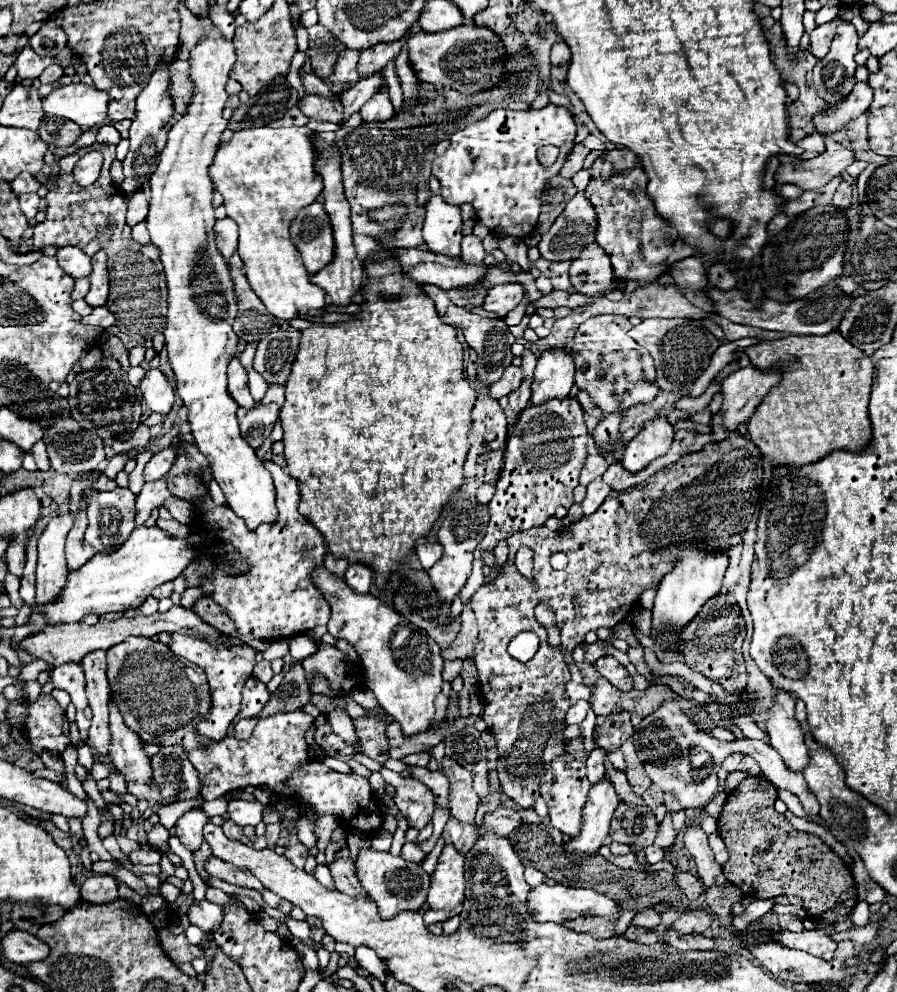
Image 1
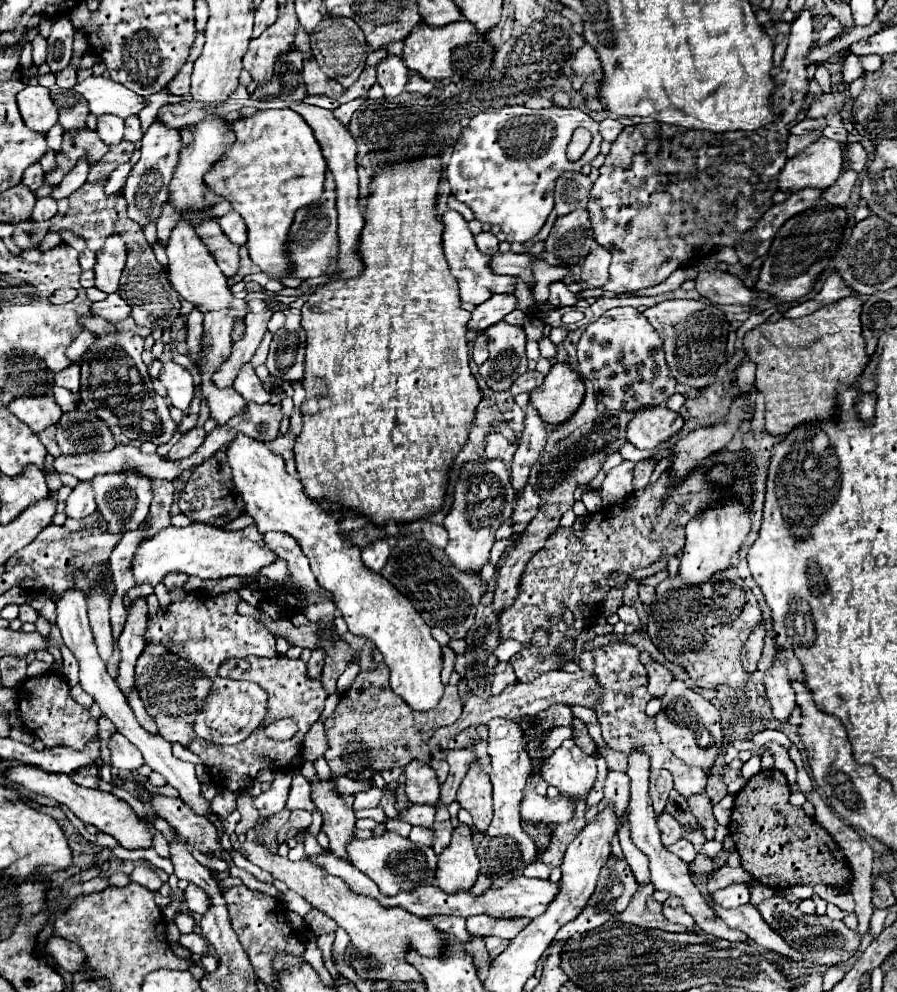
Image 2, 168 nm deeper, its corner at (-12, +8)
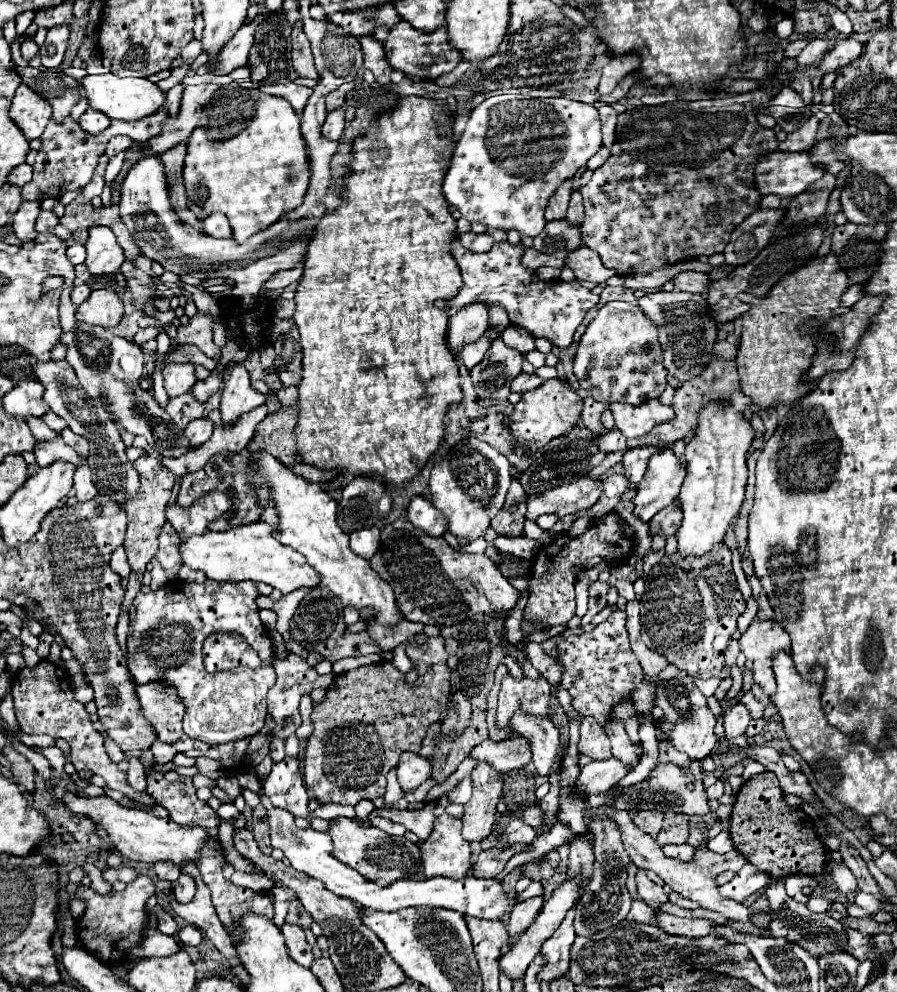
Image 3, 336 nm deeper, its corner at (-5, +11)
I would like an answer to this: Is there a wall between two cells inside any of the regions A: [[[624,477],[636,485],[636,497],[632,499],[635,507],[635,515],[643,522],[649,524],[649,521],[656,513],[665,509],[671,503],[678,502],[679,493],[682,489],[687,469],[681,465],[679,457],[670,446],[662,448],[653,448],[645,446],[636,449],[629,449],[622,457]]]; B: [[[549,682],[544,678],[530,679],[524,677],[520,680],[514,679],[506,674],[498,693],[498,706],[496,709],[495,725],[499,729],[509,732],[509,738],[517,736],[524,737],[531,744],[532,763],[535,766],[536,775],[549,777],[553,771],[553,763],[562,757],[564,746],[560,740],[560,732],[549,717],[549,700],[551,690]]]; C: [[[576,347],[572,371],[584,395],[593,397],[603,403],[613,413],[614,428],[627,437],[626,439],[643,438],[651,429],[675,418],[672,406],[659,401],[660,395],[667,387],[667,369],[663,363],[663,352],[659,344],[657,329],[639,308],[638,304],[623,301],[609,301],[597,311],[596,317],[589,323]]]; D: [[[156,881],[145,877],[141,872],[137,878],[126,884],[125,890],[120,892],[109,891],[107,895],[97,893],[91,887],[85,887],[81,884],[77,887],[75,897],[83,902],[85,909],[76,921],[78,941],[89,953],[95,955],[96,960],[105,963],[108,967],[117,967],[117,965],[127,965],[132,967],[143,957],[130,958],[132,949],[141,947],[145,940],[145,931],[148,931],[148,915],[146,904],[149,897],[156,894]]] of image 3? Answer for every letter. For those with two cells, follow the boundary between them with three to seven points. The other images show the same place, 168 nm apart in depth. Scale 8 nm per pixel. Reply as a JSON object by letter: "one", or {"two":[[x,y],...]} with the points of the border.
{"A":{"two":[[658,448],[648,459],[644,474],[637,485]]},"B":{"two":[[547,718],[545,716],[523,713],[518,710],[510,719],[511,728],[517,735]]},"C":{"two":[[658,399],[648,400],[640,404],[613,402],[608,406]]},"D":"one"}

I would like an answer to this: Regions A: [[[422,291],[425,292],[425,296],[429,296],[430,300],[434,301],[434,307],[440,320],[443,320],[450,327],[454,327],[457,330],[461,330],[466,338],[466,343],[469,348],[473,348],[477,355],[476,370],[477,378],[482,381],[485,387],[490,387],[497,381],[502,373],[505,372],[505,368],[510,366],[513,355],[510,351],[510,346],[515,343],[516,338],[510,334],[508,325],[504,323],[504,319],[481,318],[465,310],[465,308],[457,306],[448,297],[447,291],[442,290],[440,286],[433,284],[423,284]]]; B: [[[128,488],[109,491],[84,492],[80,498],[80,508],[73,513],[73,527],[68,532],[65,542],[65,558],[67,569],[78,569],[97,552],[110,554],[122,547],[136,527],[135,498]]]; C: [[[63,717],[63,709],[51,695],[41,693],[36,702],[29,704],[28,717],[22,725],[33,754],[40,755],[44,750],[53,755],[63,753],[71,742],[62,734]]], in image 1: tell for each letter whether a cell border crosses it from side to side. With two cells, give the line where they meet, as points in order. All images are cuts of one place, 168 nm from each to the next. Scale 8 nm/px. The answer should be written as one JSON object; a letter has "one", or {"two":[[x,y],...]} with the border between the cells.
{"A":"one","B":{"two":[[89,492],[90,498],[86,511],[87,526],[84,530],[83,539],[97,551]]},"C":"one"}

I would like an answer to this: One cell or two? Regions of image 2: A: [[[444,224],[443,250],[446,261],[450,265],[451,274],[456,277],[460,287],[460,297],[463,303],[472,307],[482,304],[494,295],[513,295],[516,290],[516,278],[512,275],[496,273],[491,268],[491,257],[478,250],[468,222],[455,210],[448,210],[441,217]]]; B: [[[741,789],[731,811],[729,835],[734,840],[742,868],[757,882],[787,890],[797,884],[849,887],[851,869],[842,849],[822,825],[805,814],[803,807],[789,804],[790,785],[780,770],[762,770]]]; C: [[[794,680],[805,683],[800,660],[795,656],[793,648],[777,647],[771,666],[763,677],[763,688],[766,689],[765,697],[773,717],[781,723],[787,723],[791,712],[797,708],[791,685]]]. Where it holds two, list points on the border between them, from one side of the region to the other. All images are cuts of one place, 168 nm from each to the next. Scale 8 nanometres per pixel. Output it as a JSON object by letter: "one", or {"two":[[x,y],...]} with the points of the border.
{"A":"one","B":"one","C":"one"}

